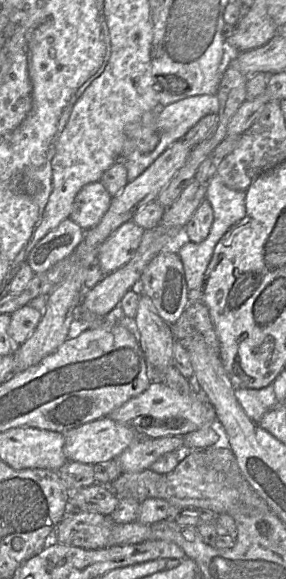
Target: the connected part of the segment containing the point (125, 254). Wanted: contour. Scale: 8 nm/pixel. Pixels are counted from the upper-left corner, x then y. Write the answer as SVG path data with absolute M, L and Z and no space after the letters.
M130 220L117 228L99 247L98 261L107 275L130 261L140 245L144 229Z

